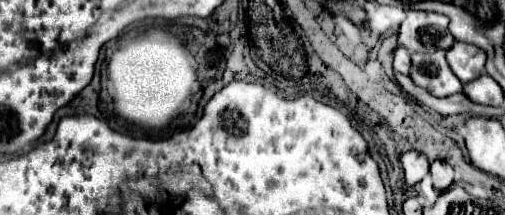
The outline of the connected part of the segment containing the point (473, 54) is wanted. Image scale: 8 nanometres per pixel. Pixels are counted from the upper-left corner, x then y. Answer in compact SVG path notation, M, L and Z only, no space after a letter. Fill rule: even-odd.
M455 42L451 50L447 50L447 62L463 84L483 74L485 60L487 60L485 50L479 50L477 46L471 46L467 42Z

